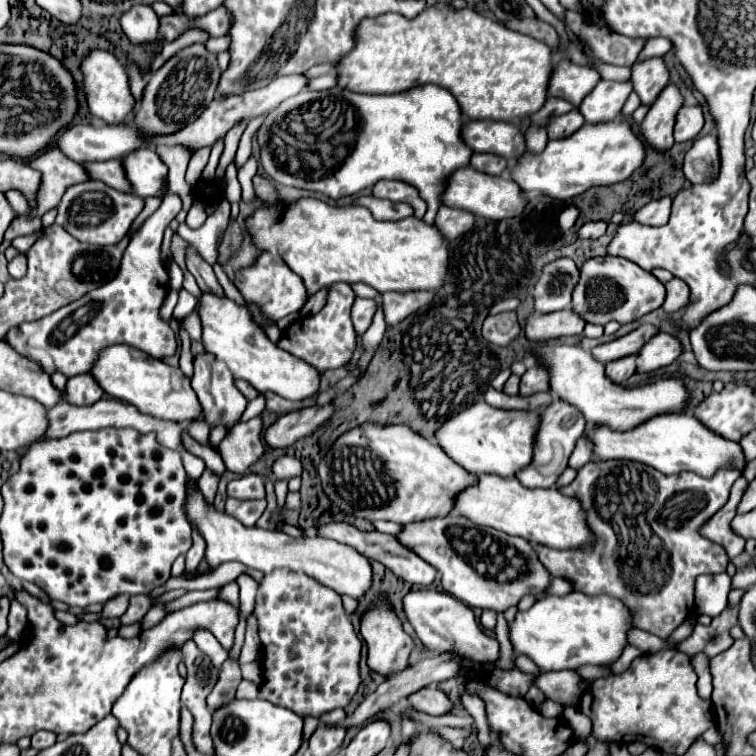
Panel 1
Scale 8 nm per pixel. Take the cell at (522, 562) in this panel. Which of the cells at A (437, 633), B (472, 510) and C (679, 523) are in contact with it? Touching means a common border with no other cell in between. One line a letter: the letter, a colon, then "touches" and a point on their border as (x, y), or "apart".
A: touches (456, 598)
B: touches (492, 527)
C: touches (540, 560)

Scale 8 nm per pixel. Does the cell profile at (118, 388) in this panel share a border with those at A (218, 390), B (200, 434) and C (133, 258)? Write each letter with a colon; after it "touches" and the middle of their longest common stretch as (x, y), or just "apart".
A: touches (197, 397)
B: touches (194, 420)
C: touches (124, 344)

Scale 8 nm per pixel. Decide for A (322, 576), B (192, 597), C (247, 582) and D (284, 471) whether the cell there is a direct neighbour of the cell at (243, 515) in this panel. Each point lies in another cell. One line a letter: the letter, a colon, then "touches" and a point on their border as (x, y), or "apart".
A: touches (238, 519)
B: apart
C: apart
D: apart

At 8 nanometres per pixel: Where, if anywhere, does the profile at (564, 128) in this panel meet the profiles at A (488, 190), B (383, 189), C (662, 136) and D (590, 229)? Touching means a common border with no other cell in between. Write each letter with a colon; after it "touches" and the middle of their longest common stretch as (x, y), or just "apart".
A: apart
B: apart
C: apart
D: apart

